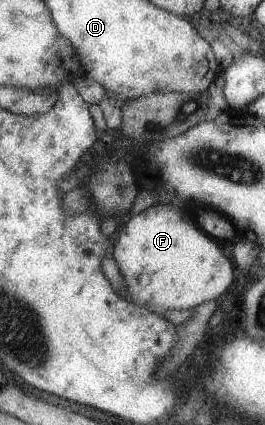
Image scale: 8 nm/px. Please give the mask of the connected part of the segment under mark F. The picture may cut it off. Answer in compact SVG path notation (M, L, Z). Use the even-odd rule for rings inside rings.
M155 204L131 216L114 234L113 258L127 286L127 300L153 312L192 309L213 300L233 280L234 264L227 250L173 206Z

